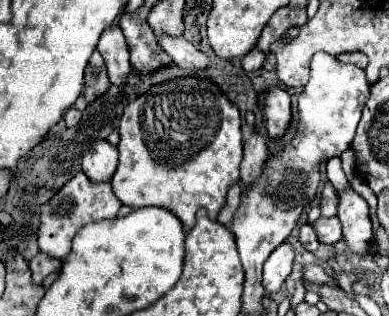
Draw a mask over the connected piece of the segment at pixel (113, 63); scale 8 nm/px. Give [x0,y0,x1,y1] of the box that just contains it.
[97,26,131,86]

